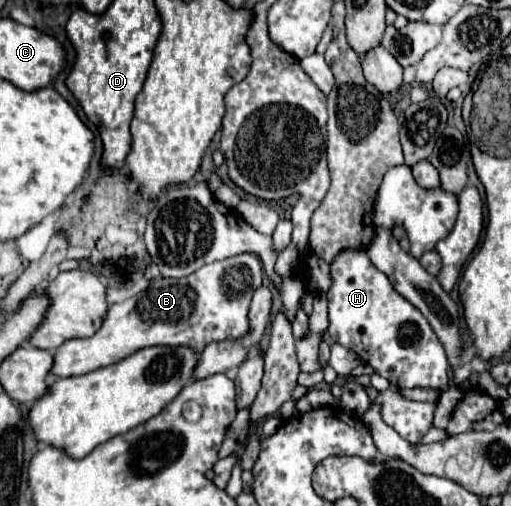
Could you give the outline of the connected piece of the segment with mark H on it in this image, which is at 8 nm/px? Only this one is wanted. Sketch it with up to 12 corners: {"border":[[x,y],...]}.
{"border":[[347,248],[333,258],[329,338],[395,388],[445,390],[425,316]]}

